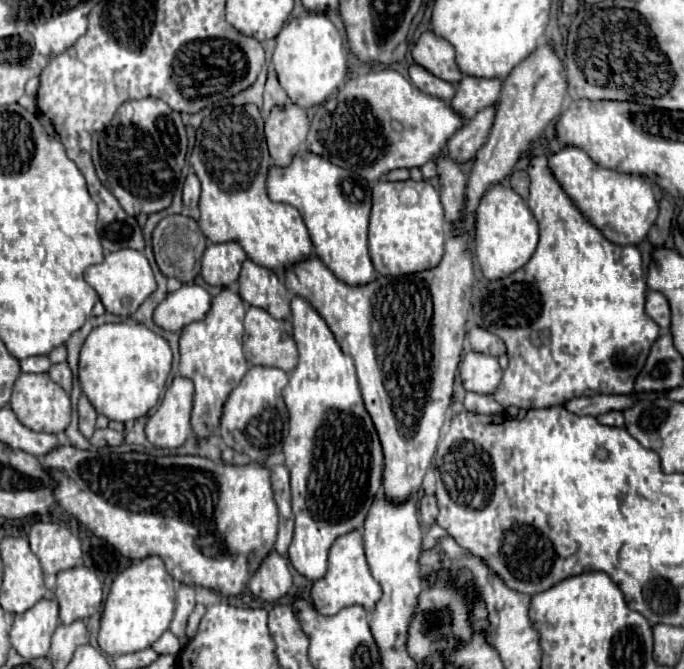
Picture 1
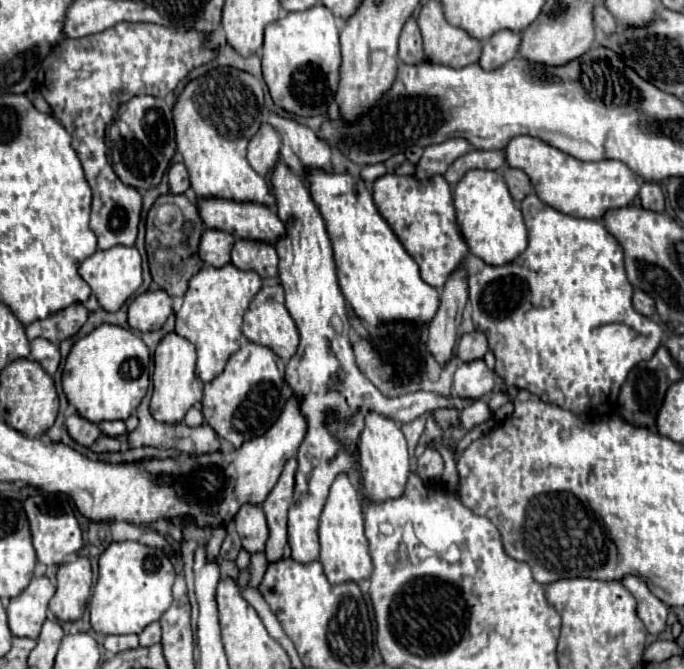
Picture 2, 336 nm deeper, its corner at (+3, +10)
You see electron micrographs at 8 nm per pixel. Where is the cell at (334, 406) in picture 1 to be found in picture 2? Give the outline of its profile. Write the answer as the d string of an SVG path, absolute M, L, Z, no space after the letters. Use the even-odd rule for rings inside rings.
M280 158L272 172L272 194L276 198L276 214L284 222L286 232L276 240L274 248L280 256L280 282L286 294L286 308L294 318L300 344L286 366L286 382L294 396L300 398L302 412L308 420L308 434L298 450L298 474L294 504L288 512L288 544L296 562L314 562L320 554L318 518L328 498L328 490L338 472L352 472L356 466L356 440L364 428L364 418L370 410L390 416L396 422L410 422L428 410L456 406L466 408L470 400L442 398L432 392L412 392L400 398L386 398L378 388L358 370L352 346L348 342L346 300L340 292L336 266L332 258L332 244L304 180L294 174Z

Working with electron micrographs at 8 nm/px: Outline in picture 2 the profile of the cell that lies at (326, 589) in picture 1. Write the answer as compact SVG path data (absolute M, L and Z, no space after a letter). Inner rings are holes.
M338 474L330 496L326 500L326 506L320 516L320 562L324 566L324 574L330 580L330 584L342 584L342 582L360 582L370 578L372 574L372 558L368 550L368 540L364 536L364 514L362 514L362 502L358 488L352 484L348 474Z

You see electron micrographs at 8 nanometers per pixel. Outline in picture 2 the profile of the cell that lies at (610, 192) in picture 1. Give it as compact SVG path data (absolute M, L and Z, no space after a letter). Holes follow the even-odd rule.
M516 136L512 138L512 142L508 142L504 154L508 158L506 164L510 168L520 168L528 174L536 196L544 204L574 218L600 220L606 210L632 204L640 190L636 174L624 162L620 160L584 162L570 154L564 154L562 150L542 142L540 138Z

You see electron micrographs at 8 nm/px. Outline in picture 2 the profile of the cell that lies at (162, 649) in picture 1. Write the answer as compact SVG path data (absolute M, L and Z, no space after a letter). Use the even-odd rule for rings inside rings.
M152 622L148 624L142 634L140 634L140 646L152 646L152 644L158 644L160 642L160 636L162 636L162 628L158 622Z

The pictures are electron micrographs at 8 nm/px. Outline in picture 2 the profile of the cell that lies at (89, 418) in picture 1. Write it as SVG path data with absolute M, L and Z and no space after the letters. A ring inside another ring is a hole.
M80 414L68 416L68 418L66 418L66 428L68 428L68 434L70 434L80 446L92 446L92 442L96 442L96 438L102 434L96 424L84 420Z

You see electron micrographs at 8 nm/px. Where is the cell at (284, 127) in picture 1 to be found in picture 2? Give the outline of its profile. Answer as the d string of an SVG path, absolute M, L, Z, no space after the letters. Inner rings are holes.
M262 124L260 130L248 142L248 162L260 174L268 176L280 154L280 136L270 124Z

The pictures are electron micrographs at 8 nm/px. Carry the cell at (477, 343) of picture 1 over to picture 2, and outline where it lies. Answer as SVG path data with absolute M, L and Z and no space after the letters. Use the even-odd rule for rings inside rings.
M468 332L460 338L458 346L456 346L456 356L462 362L472 362L472 360L480 360L484 358L488 350L488 340L482 332Z

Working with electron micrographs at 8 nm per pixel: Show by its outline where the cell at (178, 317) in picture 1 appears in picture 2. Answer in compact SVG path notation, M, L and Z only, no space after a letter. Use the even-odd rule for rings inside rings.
M148 290L128 306L128 324L134 330L150 332L162 328L172 314L172 298L164 290Z

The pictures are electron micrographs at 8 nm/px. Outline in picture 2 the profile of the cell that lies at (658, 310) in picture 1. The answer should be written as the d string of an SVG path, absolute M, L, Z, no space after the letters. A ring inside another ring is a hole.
M634 290L634 298L632 298L632 306L636 312L644 314L644 316L654 316L656 312L656 306L654 306L654 300L642 292L642 290Z

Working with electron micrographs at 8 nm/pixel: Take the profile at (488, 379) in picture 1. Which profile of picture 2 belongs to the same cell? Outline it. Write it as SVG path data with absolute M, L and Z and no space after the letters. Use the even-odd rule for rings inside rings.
M474 360L460 364L454 374L454 390L460 398L472 398L478 400L492 392L494 386L494 374L484 364L484 360Z

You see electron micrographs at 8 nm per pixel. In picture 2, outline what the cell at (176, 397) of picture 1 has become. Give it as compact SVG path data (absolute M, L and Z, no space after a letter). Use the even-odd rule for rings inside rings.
M176 332L166 334L154 352L154 374L152 374L152 402L150 402L150 414L166 424L182 422L184 414L202 400L202 382L196 376L196 350L192 342L178 336Z

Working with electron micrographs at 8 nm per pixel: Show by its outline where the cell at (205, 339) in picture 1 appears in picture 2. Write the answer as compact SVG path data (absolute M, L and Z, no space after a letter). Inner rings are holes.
M234 264L222 268L204 266L192 276L182 308L176 312L176 334L188 338L196 346L196 374L202 382L210 382L224 370L226 360L240 348L236 342L242 332L242 316L252 298L262 288L262 278L254 270L238 270Z

